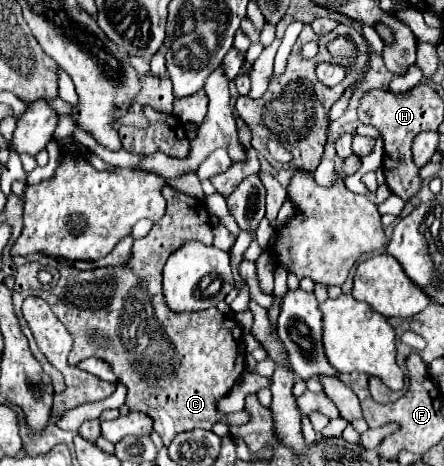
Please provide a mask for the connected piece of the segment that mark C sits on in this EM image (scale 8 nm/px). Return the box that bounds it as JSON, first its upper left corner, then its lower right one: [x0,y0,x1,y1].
[28,187,250,447]

